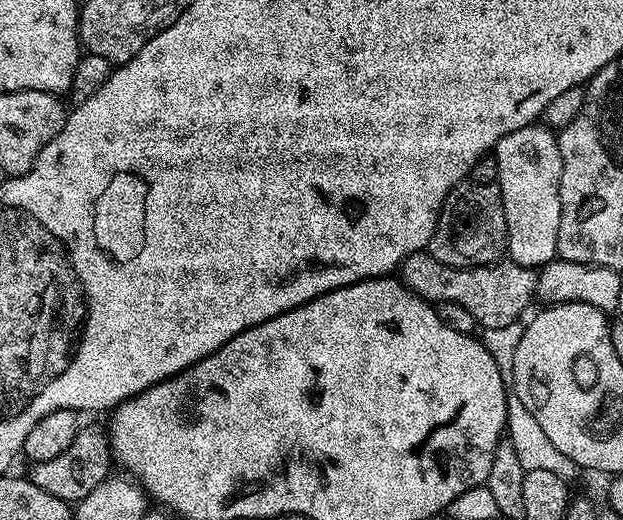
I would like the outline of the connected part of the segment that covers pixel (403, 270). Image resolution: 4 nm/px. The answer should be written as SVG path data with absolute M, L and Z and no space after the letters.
M427 251L407 256L398 269L398 276L411 292L418 294L433 305L457 304L470 310L470 314L474 314L477 325L481 329L510 327L527 310L528 303L533 303L536 293L536 272L521 264L497 262L486 264L482 268L451 268L429 256Z

